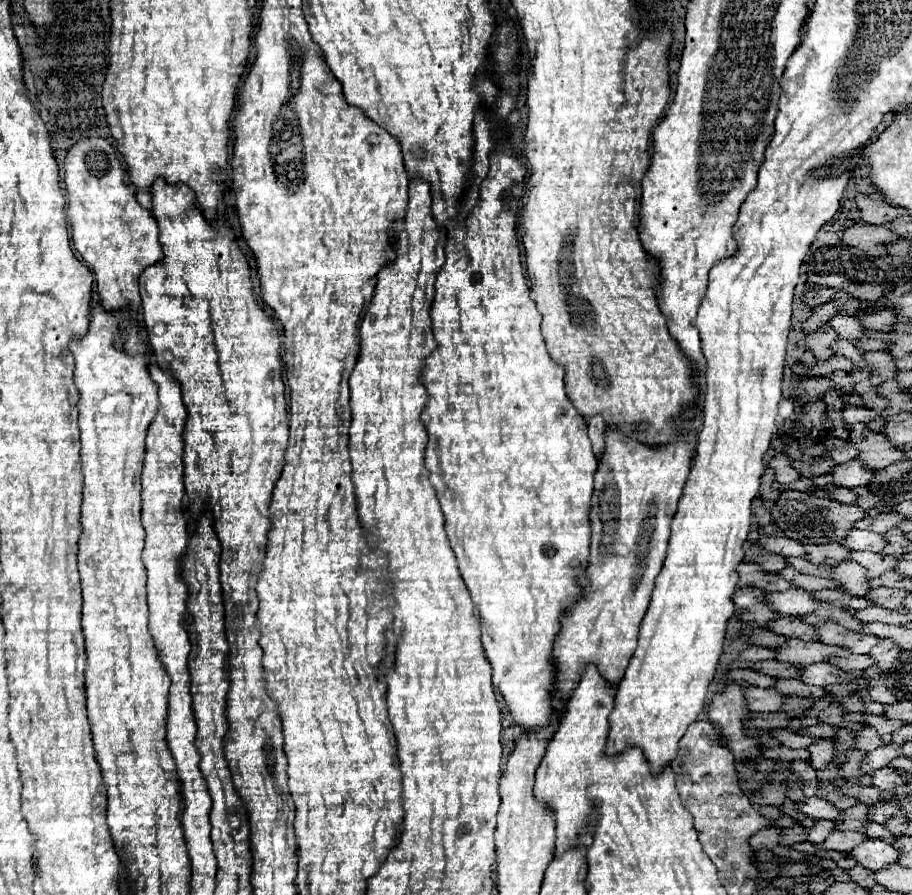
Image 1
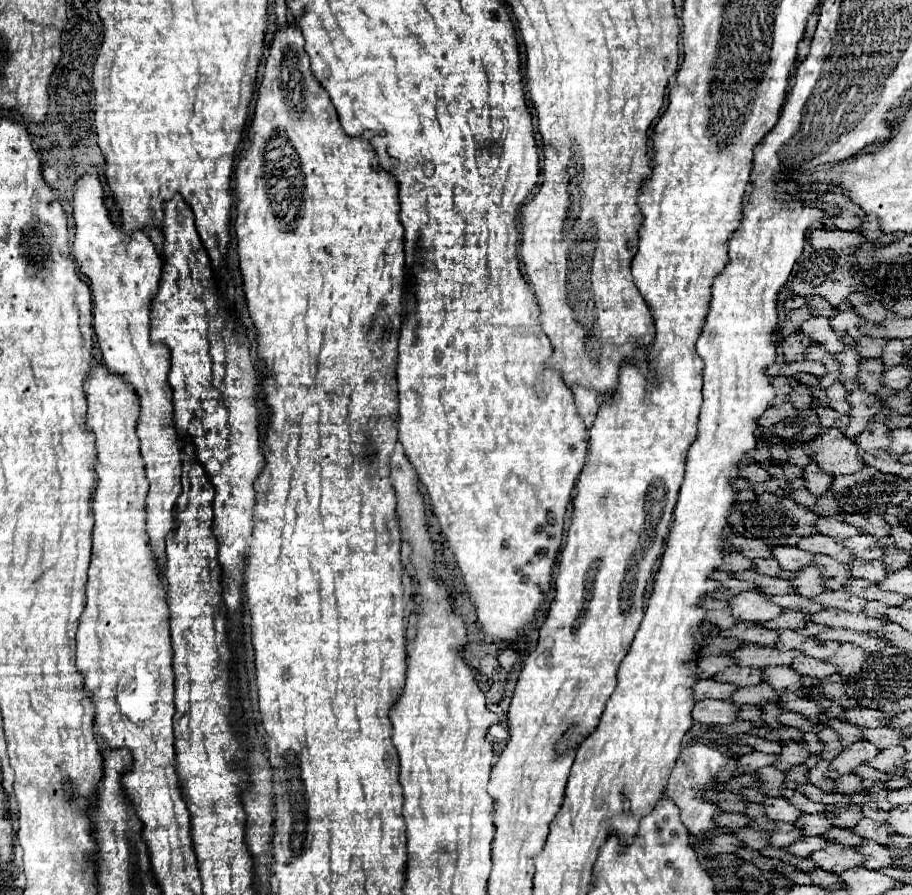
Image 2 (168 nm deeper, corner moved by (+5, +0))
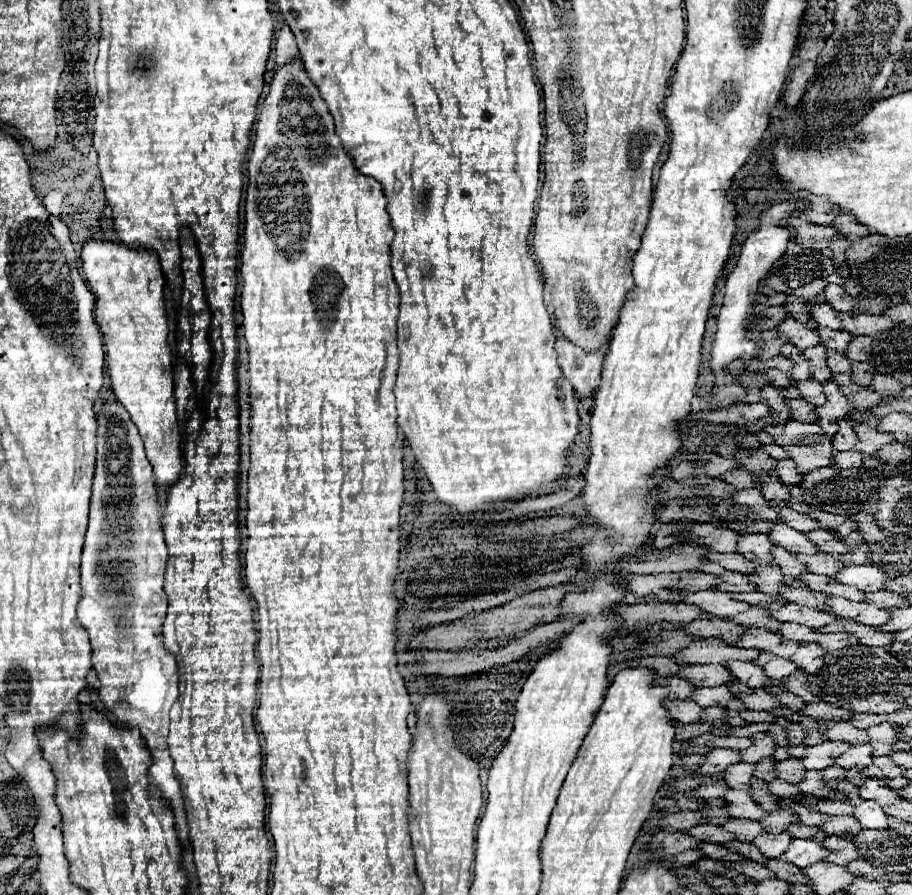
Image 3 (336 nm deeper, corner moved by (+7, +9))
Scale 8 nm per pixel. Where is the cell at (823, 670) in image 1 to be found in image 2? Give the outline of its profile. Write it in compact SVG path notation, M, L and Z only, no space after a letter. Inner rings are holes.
M767 667L765 669L765 681L769 685L773 685L775 691L779 691L781 695L801 689L803 679L805 677L799 675L797 671L793 671L793 667Z

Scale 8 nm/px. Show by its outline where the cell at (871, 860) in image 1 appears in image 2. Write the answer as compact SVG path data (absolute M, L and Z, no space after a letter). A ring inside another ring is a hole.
M829 843L823 851L815 851L815 855L811 855L811 859L821 869L827 869L827 871L833 871L833 873L843 873L843 871L859 867L865 857L857 847Z

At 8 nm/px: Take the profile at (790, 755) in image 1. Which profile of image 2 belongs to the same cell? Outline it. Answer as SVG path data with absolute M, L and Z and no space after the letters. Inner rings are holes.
M749 753L749 755L741 755L737 759L737 771L739 773L753 773L765 765L773 765L779 757L777 755L767 755L767 753Z

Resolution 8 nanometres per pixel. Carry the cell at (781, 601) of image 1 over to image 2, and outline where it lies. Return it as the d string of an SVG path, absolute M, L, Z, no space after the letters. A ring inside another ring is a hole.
M761 591L739 593L733 599L729 599L729 605L735 617L739 617L741 621L751 621L751 623L765 623L783 613L783 607L775 605L771 597Z

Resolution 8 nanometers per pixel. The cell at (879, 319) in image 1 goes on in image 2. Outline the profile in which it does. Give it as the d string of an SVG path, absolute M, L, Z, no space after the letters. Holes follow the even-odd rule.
M847 309L839 315L835 315L831 319L831 327L839 333L839 335L849 335L849 337L859 337L861 331L859 331L859 323L863 321L861 315L857 315L853 309Z

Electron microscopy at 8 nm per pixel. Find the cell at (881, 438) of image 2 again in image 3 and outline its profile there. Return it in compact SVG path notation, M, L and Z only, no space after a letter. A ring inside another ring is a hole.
M841 422L837 434L831 438L833 452L843 452L843 450L853 450L853 442L857 442L857 436L853 434L853 426L849 422Z

